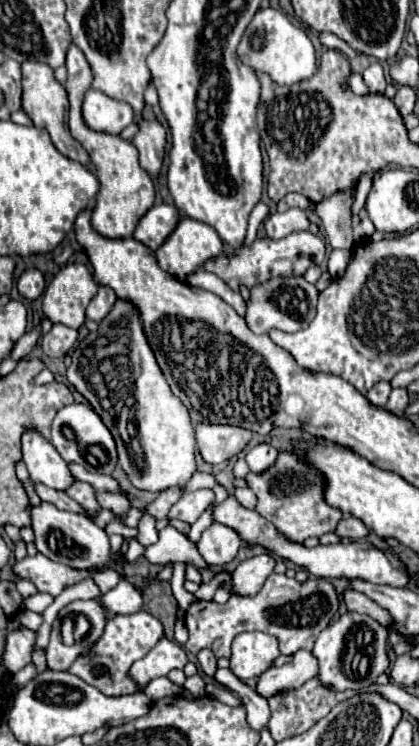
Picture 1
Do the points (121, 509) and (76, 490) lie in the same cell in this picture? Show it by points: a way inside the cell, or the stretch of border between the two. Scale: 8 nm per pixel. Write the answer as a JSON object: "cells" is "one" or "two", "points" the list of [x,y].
{"cells":"two","points":[[75,480],[89,483],[93,487],[94,493],[96,494],[97,502],[99,502],[100,507]]}

